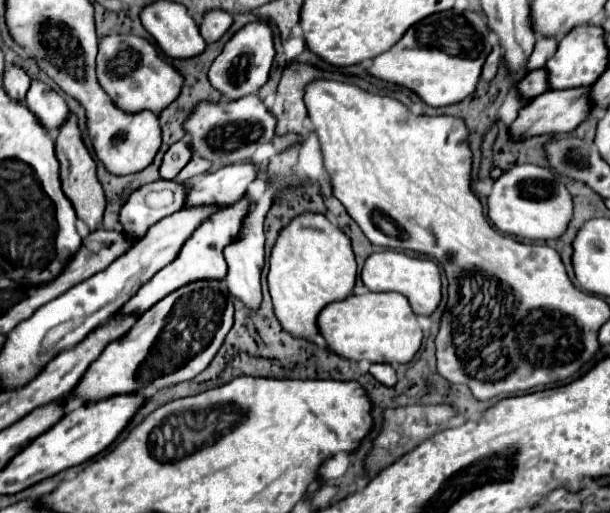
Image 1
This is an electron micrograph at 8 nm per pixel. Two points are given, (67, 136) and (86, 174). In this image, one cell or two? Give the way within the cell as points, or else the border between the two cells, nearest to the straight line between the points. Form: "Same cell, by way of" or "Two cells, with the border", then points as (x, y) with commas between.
Same cell, by way of (84, 176)

